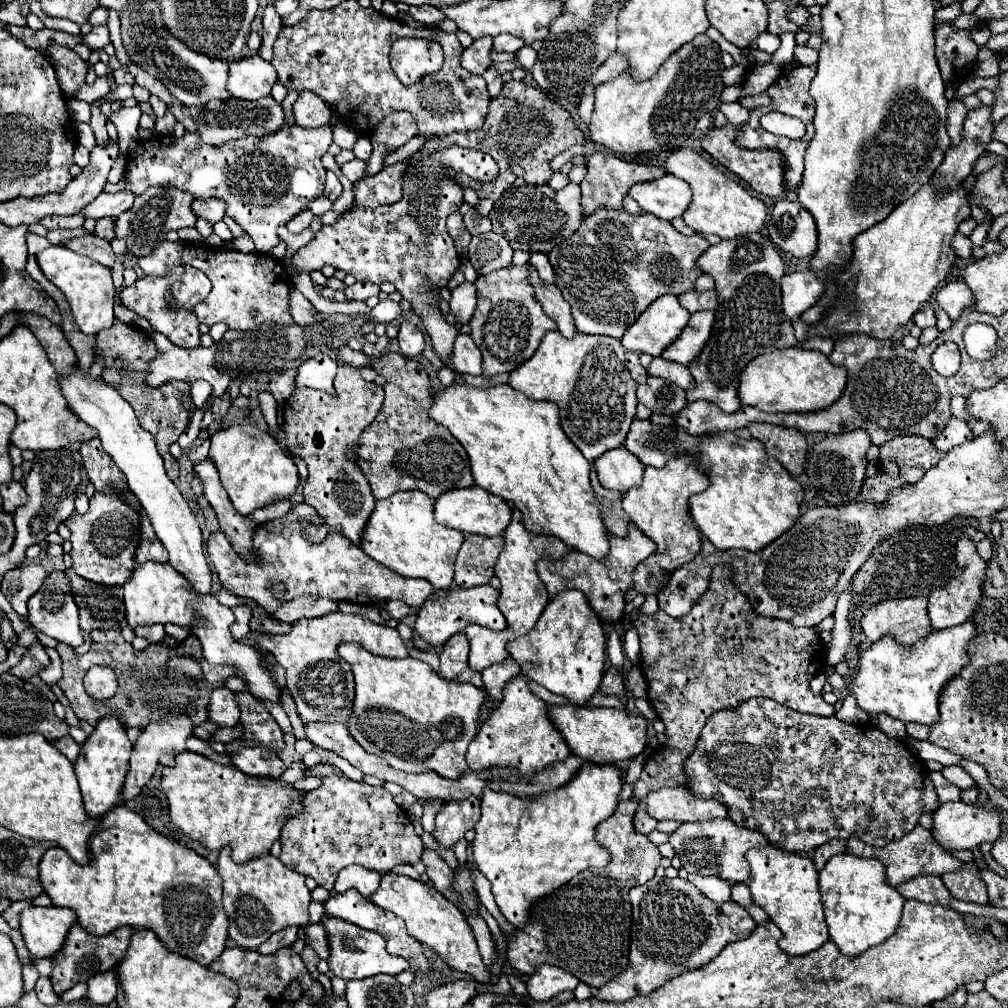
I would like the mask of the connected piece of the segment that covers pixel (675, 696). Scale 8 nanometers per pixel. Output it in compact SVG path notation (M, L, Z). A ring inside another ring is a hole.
M716 566L712 572L712 582L706 594L694 604L694 608L682 616L682 618L672 618L666 612L658 610L652 616L644 616L638 610L632 612L632 618L624 616L626 628L630 624L636 626L638 636L640 636L640 652L642 652L642 672L648 682L648 700L654 706L656 714L660 720L666 724L666 736L668 736L668 746L670 754L654 754L644 766L642 776L634 784L634 798L640 800L640 808L636 810L634 818L634 828L638 832L650 834L658 820L648 816L646 810L646 796L654 790L660 790L662 786L682 786L688 784L688 776L684 772L684 760L694 752L698 736L706 724L706 720L720 712L720 710L730 710L740 706L742 702L764 696L772 698L782 706L788 706L796 712L806 712L806 714L818 714L818 716L832 716L834 706L826 704L822 696L814 696L810 692L810 680L824 668L826 664L826 650L824 644L820 642L820 632L818 626L806 626L806 628L796 628L788 620L780 618L766 618L756 614L752 608L748 596L740 592L732 582L730 582L730 570L724 566Z

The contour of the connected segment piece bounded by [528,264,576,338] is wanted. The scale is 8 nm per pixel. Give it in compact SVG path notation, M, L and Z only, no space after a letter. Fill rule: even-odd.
M528 264L528 282L534 288L534 294L538 298L538 302L542 304L544 312L548 316L552 316L552 320L556 320L558 324L558 332L566 338L572 338L576 334L576 328L572 324L572 316L570 316L570 304L562 298L562 292L556 284L548 284L542 282L540 276L536 274L536 268L532 264Z

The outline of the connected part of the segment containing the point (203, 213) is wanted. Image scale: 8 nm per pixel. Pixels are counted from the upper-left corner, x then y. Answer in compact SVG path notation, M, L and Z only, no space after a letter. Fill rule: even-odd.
M208 198L208 200L194 200L192 202L192 212L196 218L204 218L210 224L216 224L224 218L224 200L218 198Z

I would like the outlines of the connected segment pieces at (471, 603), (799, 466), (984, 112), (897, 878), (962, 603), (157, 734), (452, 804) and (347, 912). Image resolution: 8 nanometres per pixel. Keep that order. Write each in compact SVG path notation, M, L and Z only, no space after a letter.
M482 584L472 588L450 588L450 590L434 590L432 596L420 606L416 626L414 630L432 646L442 646L450 636L462 632L468 624L480 624L492 630L502 630L506 626L506 620L498 608L498 596L500 590Z
M752 422L746 426L752 438L760 440L766 446L766 452L774 456L792 476L802 474L806 464L806 438L796 428L784 428L776 424L758 424Z
M982 106L968 112L964 120L964 140L946 150L946 156L938 168L938 184L942 188L954 188L960 180L964 180L972 172L978 156L986 152L994 132L990 110L990 106Z
M918 824L918 826L916 826L912 832L908 832L900 842L890 842L890 844L886 844L884 848L870 846L870 844L862 842L858 836L852 834L852 836L848 838L848 852L856 854L856 856L868 856L868 858L878 858L878 860L882 860L882 862L886 864L886 868L888 868L888 870L886 870L888 884L898 886L898 884L902 884L902 882L906 882L906 880L918 876L918 874L936 874L936 876L942 876L944 872L956 872L956 870L962 868L962 862L960 862L960 860L952 858L944 848L940 848L940 846L936 846L936 844L938 844L938 842L934 840L932 832L926 830L926 828L922 828L922 826Z
M960 536L956 542L956 564L960 570L960 576L952 578L952 588L938 588L936 592L932 592L932 596L928 596L928 616L930 616L930 624L934 630L942 630L942 628L950 628L950 626L958 626L964 620L972 618L972 612L976 610L978 602L980 602L980 584L984 580L984 570L986 570L986 562L978 556L976 552L976 542L972 538Z
M180 716L178 720L162 720L162 722L152 722L148 728L142 730L138 742L134 744L134 750L132 750L132 758L130 758L130 770L126 774L126 780L124 780L124 786L122 786L122 792L120 792L120 804L124 804L126 800L132 800L140 794L140 790L146 786L146 782L152 778L156 766L158 766L158 760L162 754L178 754L182 750L186 750L186 738L192 734L194 730L194 724L188 722L184 716Z
M468 796L464 800L448 800L436 814L436 832L434 838L442 846L452 846L464 832L474 828L476 820L480 818L480 798Z
M350 888L350 890L342 892L342 894L334 894L328 902L324 902L324 910L326 910L326 916L342 918L342 920L346 920L346 922L350 922L350 924L356 924L356 926L360 926L360 928L380 932L380 934L386 938L386 942L388 942L386 948L388 948L390 954L404 956L404 958L410 962L412 970L422 970L422 972L428 970L428 962L426 962L426 956L424 956L424 952L422 952L422 944L420 944L418 940L414 940L414 938L408 938L404 920L400 920L398 916L394 916L394 914L388 912L388 910L382 910L382 908L376 906L372 900L364 898L358 890Z

